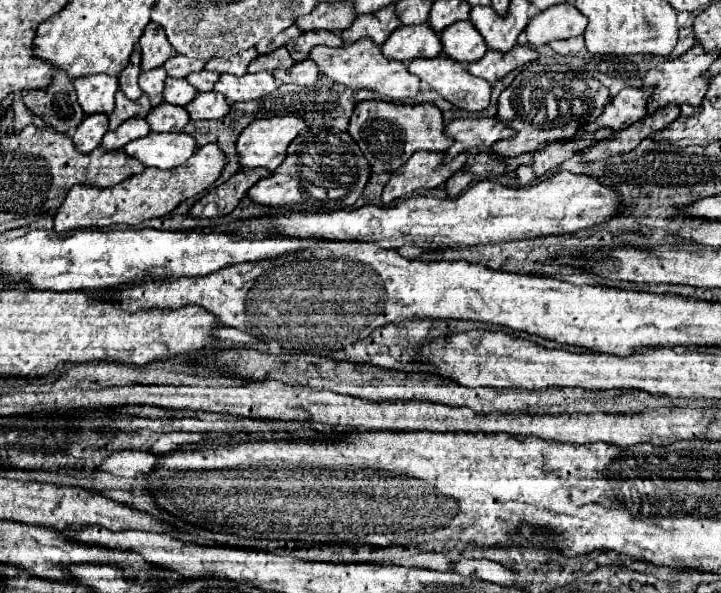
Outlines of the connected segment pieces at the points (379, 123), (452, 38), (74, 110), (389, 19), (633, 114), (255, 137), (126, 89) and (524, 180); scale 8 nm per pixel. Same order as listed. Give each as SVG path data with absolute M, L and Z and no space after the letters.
M366 100L356 104L354 114L350 118L348 134L360 146L364 156L368 158L372 172L396 172L414 152L430 150L430 152L444 152L450 148L452 138L444 134L442 114L434 104L392 104L382 100Z
M468 20L450 24L444 32L440 32L440 40L446 56L462 64L480 60L488 52L480 32Z
M54 70L50 86L30 90L24 96L24 104L58 132L76 128L84 120L84 112L78 106L72 80L66 76L64 70Z
M386 6L372 14L360 14L356 16L354 24L340 32L342 40L346 44L352 44L360 38L372 38L378 46L386 42L386 38L400 26L400 20L394 12L394 6Z
M624 88L618 96L614 96L604 112L598 116L598 128L622 130L630 124L642 120L646 116L646 92L636 88Z
M274 116L250 122L236 140L240 166L274 172L282 164L288 144L304 128L304 120L296 116Z
M134 50L132 56L130 56L130 62L128 66L120 72L118 76L118 84L120 84L120 90L126 94L126 98L130 100L138 100L142 96L142 90L138 86L138 76L140 76L140 52Z
M520 166L516 170L516 180L518 180L518 186L526 186L530 182L536 180L536 170L534 166Z

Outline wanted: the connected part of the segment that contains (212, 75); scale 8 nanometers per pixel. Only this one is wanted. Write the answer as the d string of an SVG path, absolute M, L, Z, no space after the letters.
M200 70L200 72L192 72L190 76L186 76L186 80L198 90L198 92L206 92L214 88L214 82L218 80L218 72L208 72L208 70Z

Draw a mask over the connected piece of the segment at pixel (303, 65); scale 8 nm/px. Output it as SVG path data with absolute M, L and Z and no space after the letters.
M308 58L302 62L296 62L290 70L274 70L272 72L278 82L292 82L298 86L314 86L318 80L318 66Z

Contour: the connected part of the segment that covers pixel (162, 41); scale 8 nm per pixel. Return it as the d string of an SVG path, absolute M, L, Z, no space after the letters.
M150 22L140 36L140 52L142 52L142 70L160 68L168 58L176 56L174 46L168 42L162 26Z

